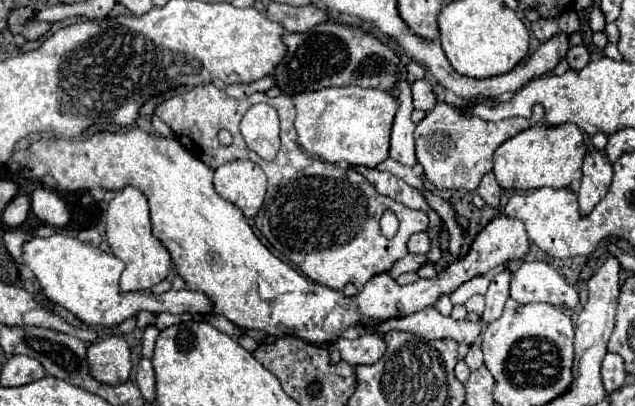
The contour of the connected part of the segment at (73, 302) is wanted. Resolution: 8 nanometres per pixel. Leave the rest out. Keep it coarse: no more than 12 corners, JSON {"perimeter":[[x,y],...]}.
{"perimeter":[[66,233],[23,246],[43,294],[89,326],[213,314],[203,292],[121,294],[125,264]]}

